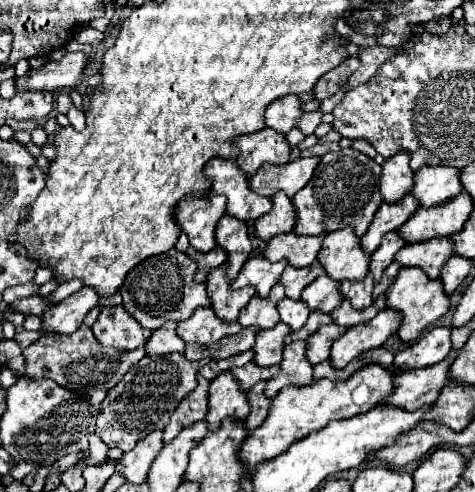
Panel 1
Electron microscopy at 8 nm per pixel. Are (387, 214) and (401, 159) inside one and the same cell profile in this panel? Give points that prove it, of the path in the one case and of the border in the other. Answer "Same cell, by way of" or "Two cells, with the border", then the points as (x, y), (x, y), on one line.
Two cells, with the border (383, 202), (389, 204), (397, 203), (398, 201), (400, 201), (400, 199), (402, 199), (402, 197), (404, 197), (404, 195), (407, 195), (410, 192)

